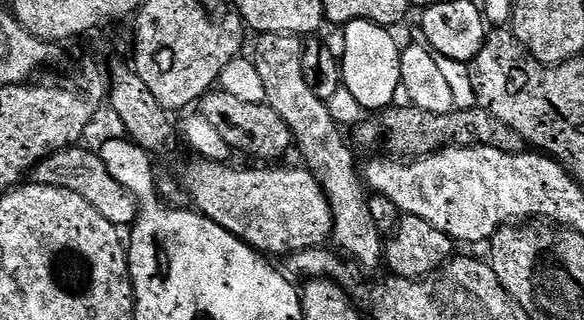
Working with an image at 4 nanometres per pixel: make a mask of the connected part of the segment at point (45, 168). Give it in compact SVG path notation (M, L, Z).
M82 147L61 148L56 154L39 161L32 173L33 183L72 190L72 194L80 194L80 198L85 198L103 218L108 218L108 222L119 226L133 225L138 218L138 197L124 190L124 186L120 186L120 182L108 174L97 151L89 152Z

